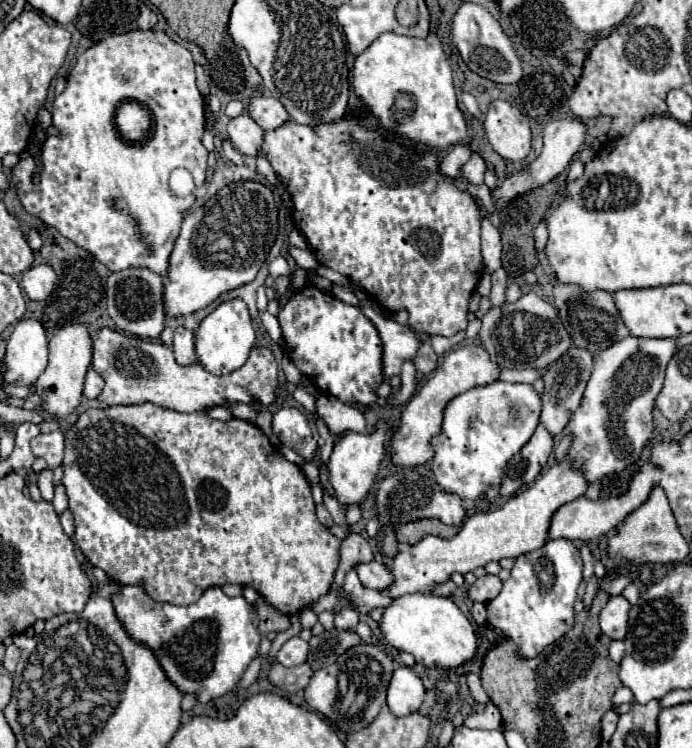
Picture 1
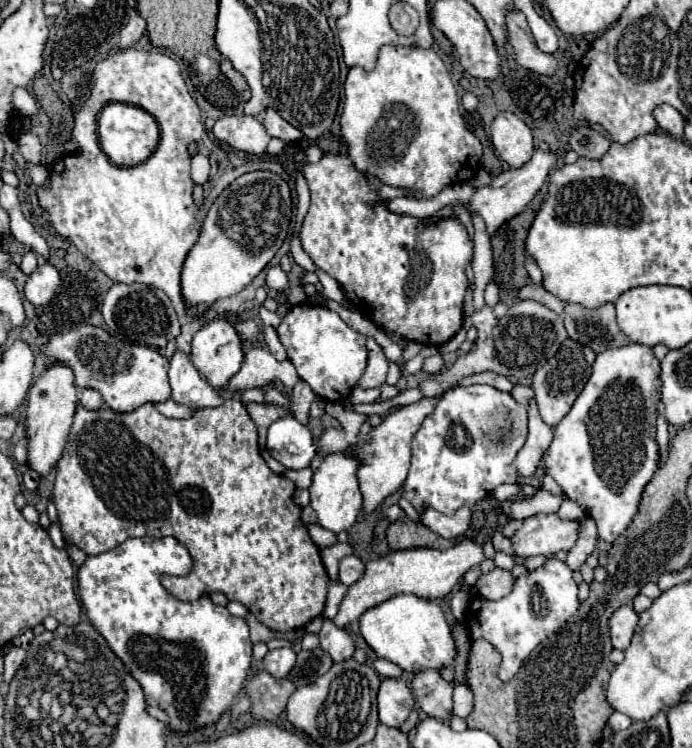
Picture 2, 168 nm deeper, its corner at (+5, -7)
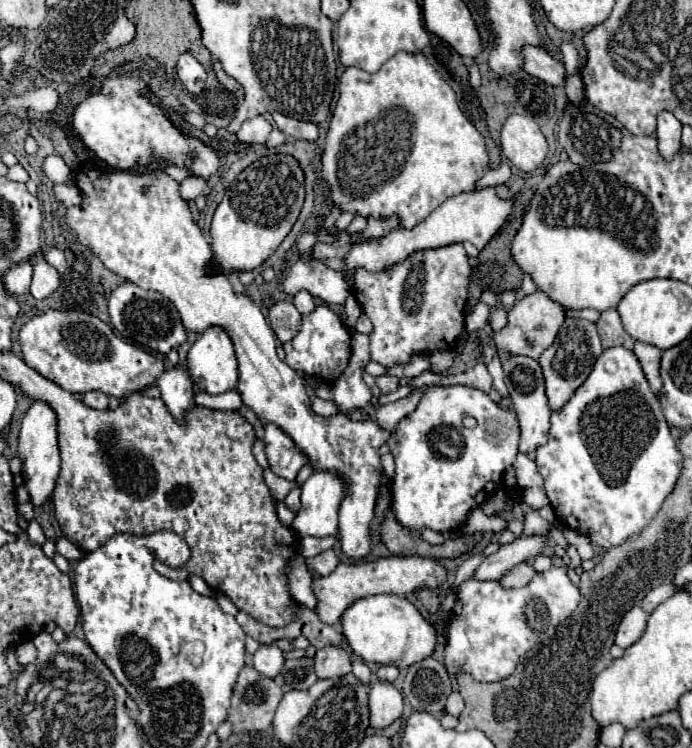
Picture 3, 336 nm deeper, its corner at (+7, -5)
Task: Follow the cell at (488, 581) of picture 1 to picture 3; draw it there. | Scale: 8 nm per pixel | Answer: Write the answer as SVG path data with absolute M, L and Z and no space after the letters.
M525 561L525 563L519 563L517 567L513 567L503 579L501 579L501 585L503 587L523 587L527 585L533 577L535 577L535 569L531 565L531 561Z

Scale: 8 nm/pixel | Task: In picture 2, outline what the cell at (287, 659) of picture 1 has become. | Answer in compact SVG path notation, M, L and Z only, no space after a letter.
M291 647L269 651L263 659L263 669L273 677L287 677L293 665L295 665L295 651Z

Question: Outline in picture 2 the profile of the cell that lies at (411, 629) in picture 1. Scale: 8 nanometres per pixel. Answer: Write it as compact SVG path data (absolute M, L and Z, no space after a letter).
M397 595L377 607L367 609L359 619L361 635L367 645L383 659L397 663L403 671L421 673L425 669L451 667L455 661L455 641L443 609L421 597Z

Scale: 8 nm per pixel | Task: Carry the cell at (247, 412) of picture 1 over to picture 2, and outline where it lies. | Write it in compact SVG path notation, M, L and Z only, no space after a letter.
M181 349L175 351L171 357L171 369L169 369L169 383L171 383L171 399L183 405L189 405L193 409L201 407L217 407L223 405L225 399L215 391L207 381L201 379L197 369L193 367L187 353Z

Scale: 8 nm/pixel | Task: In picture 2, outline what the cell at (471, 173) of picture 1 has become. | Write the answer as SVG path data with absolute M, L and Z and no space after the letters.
M471 213L471 221L475 227L473 243L475 243L475 257L473 257L473 275L475 275L475 309L479 311L485 301L483 301L483 291L485 285L493 279L493 251L491 251L491 237L485 233L485 223L481 217Z

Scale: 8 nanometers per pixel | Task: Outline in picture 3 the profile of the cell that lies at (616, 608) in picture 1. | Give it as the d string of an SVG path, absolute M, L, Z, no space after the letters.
M633 607L631 611L627 611L627 615L621 619L617 635L615 635L615 645L627 649L629 645L633 645L645 631L647 625L647 613L641 607Z

